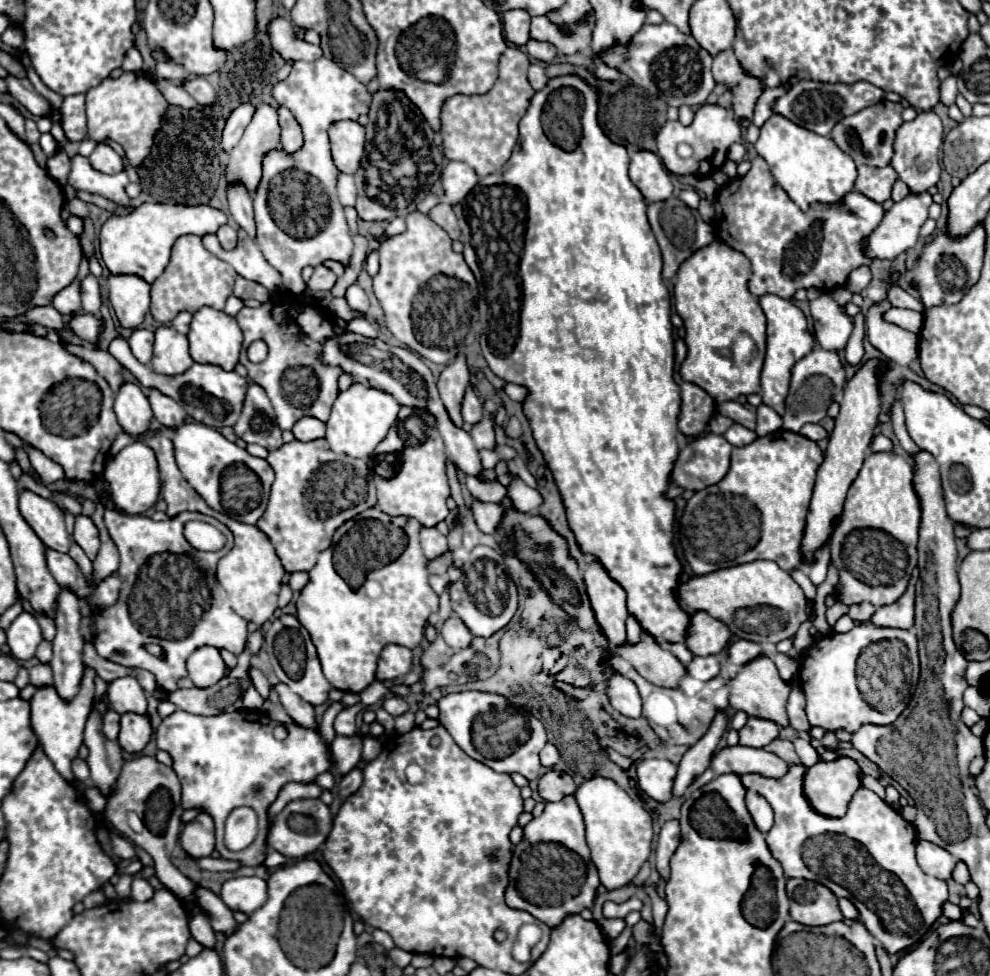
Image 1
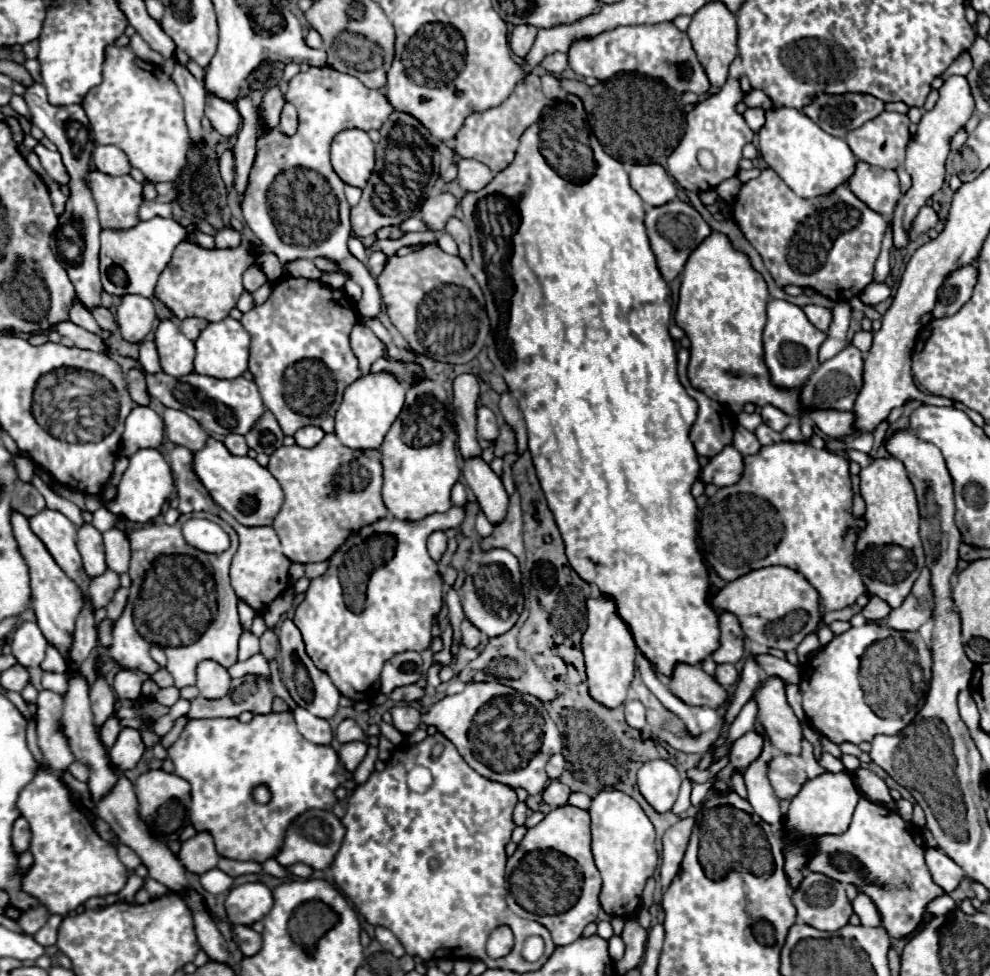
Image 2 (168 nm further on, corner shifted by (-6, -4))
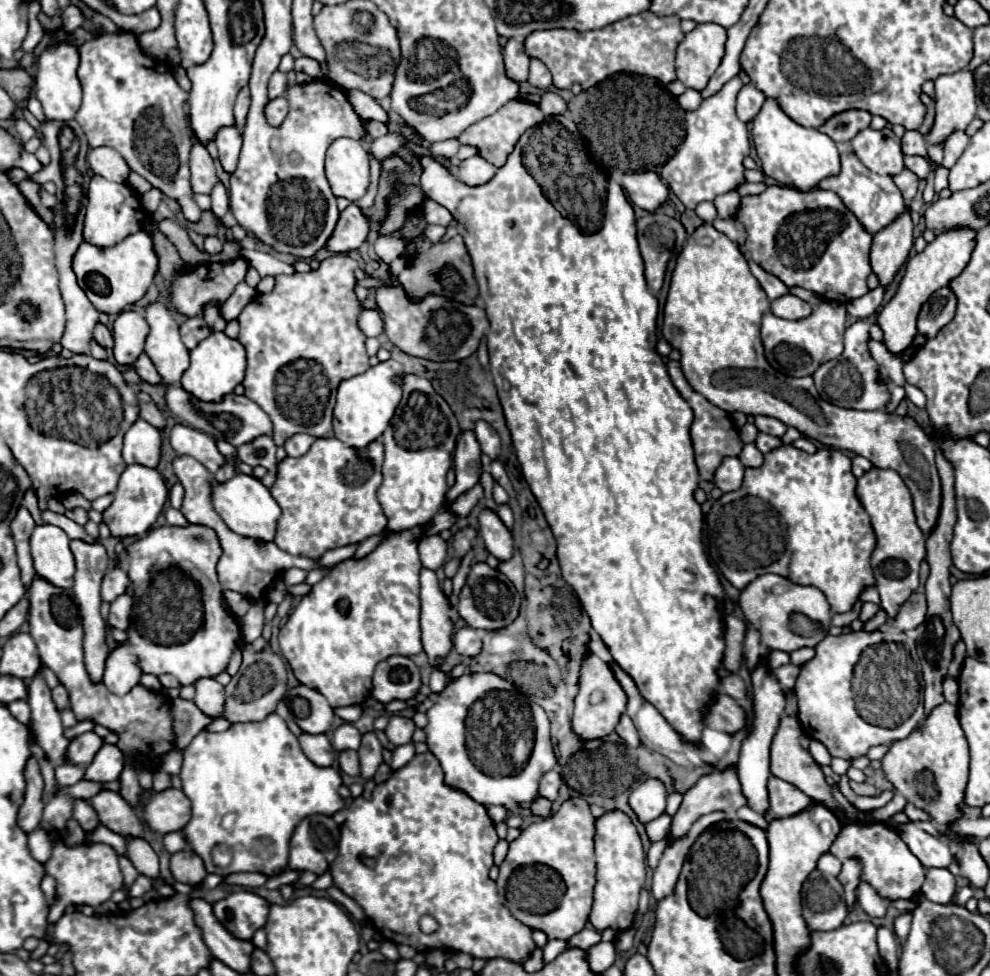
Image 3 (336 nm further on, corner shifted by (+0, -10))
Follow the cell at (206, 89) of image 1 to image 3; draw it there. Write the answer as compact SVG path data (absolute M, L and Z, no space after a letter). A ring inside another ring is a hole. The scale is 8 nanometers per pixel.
M224 127L216 135L216 145L220 153L220 165L226 173L234 173L240 157L242 147L242 135L236 127Z

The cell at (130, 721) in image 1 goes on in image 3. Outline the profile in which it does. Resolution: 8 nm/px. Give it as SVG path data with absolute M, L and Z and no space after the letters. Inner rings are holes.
M104 745L100 751L94 755L92 763L86 767L84 779L88 781L116 781L124 769L124 755L116 745Z

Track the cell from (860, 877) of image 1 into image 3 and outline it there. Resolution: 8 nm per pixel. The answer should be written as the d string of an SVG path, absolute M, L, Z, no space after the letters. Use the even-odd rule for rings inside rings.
M848 823L840 831L838 839L832 843L832 855L842 859L848 859L850 855L856 855L864 863L862 879L868 881L884 899L910 899L912 895L920 893L920 887L924 883L924 867L922 863L908 851L906 843L900 839L898 831L884 825L884 823Z

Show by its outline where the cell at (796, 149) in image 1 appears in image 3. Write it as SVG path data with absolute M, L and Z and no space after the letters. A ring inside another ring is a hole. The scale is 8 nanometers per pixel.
M776 99L764 101L760 113L752 121L752 135L764 175L776 179L786 187L794 187L798 191L810 191L822 179L840 173L840 155L836 143L818 129L808 129L792 121L782 111L780 103L776 103Z

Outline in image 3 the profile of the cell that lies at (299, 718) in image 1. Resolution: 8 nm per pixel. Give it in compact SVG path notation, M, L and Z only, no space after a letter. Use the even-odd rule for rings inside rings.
M300 735L300 747L306 757L318 767L330 767L334 763L334 749L326 735Z

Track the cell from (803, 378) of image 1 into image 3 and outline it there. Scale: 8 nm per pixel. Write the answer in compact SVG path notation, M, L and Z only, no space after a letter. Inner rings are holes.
M860 319L854 325L850 325L844 333L842 355L832 361L822 363L814 371L812 379L824 401L838 405L838 407L846 407L846 409L884 409L888 405L890 379L870 355L870 349L868 349L870 325L867 319Z

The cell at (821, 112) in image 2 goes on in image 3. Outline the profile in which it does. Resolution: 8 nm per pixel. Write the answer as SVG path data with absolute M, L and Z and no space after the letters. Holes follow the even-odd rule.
M844 111L840 115L834 115L832 119L828 119L820 131L826 133L834 143L846 143L850 141L856 133L860 133L864 127L870 125L872 115L868 111Z

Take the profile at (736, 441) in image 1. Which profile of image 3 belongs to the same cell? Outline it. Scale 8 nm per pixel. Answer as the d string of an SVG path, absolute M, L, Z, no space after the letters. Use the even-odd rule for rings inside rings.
M744 445L740 457L738 457L746 467L760 467L764 463L764 455L758 451L756 445Z

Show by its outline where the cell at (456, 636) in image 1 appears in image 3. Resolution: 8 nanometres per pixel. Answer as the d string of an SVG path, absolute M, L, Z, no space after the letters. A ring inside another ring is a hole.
M462 627L454 635L454 649L464 657L476 657L482 651L482 639L478 637L476 629Z

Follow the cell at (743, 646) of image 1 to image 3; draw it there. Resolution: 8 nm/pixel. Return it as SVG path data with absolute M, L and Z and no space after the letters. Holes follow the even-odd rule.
M788 663L788 665L778 667L774 673L776 673L778 681L780 681L786 689L792 689L792 687L794 687L794 683L796 683L796 677L798 677L798 673L800 673L800 669L798 669L796 665Z

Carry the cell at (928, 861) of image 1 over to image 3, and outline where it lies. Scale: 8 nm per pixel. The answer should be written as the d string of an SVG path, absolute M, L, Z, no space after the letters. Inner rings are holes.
M928 869L920 891L934 903L950 903L956 893L956 879L948 869Z

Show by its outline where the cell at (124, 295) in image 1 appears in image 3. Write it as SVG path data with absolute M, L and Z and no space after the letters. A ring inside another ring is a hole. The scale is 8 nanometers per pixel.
M122 311L114 325L114 359L122 367L134 365L134 361L144 351L144 341L148 335L148 323L142 313Z

